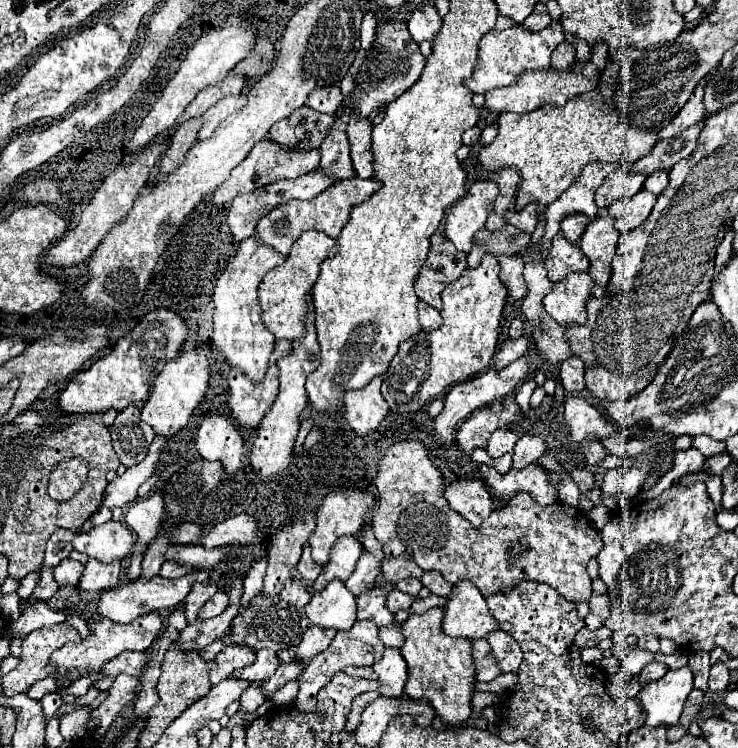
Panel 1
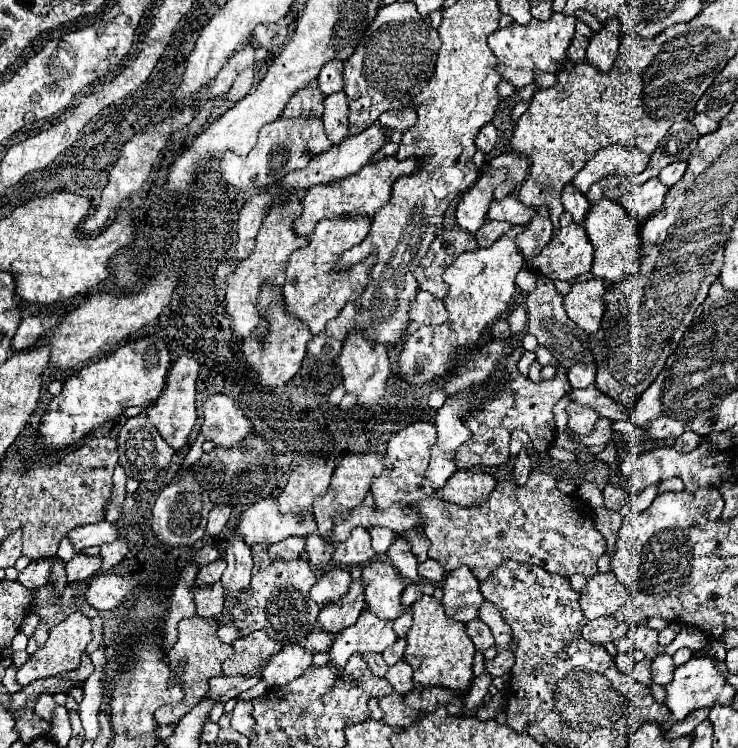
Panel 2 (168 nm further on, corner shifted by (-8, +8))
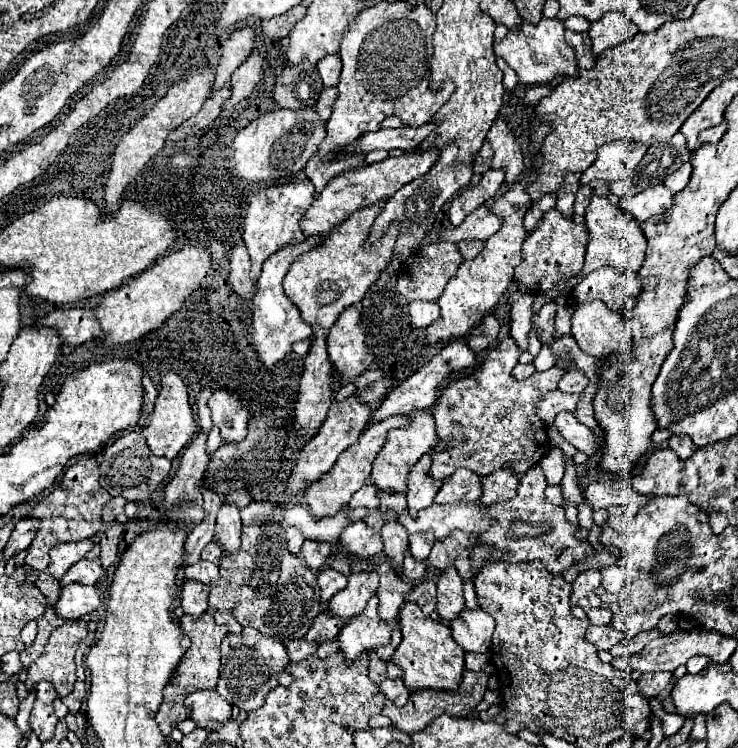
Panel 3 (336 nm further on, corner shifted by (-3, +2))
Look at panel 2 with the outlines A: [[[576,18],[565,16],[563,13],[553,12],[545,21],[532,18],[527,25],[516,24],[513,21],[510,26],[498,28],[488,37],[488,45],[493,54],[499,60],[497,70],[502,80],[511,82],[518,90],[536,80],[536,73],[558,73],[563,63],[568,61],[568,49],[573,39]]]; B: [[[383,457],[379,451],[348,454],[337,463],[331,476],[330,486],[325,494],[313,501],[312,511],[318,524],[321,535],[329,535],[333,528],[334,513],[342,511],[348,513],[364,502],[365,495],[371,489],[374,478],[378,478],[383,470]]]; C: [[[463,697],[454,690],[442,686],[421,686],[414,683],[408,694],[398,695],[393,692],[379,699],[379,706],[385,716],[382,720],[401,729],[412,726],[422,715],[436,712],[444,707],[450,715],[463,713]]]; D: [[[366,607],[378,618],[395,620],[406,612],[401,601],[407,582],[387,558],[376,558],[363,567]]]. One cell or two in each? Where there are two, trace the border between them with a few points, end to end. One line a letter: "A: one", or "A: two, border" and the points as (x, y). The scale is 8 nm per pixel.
A: one
B: one
C: one
D: one

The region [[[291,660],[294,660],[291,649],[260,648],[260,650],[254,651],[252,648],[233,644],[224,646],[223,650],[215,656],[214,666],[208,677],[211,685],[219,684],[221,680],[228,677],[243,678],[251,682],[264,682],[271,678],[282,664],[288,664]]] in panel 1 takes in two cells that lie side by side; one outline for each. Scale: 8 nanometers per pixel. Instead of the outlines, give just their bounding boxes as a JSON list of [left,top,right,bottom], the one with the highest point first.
[[209,644,256,685],[230,648,294,682]]

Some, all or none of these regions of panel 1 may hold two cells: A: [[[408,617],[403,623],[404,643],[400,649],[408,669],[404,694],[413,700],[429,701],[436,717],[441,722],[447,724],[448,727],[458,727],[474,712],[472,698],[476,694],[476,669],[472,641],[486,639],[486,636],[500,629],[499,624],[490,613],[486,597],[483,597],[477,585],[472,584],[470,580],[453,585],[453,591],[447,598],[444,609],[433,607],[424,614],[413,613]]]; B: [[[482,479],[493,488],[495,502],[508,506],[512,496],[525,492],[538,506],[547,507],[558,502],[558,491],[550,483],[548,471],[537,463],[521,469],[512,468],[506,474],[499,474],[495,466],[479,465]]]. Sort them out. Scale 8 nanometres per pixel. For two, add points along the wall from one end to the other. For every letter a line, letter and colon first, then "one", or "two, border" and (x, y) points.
A: two, border (444, 609), (441, 621), (442, 629), (451, 636), (465, 637), (472, 640)
B: one

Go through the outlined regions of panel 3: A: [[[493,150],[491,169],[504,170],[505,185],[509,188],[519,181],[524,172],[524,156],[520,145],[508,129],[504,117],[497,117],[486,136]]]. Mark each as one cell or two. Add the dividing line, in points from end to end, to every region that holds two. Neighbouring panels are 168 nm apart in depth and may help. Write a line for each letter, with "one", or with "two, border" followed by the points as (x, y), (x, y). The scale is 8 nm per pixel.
A: one

